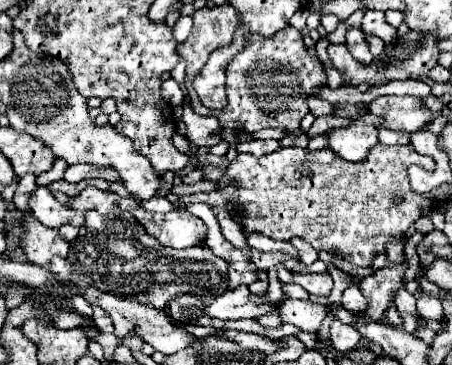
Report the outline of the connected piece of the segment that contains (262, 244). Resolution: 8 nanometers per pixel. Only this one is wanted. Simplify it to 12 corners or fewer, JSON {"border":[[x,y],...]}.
{"border":[[246,234],[252,248],[260,252],[286,252],[296,262],[300,256],[290,242],[264,234]]}

